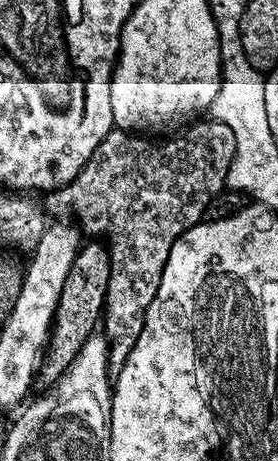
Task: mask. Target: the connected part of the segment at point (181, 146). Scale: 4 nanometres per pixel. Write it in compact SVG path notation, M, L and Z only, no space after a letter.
M213 120L197 122L198 121L195 121L181 136L174 136L169 140L151 140L149 137L139 136L133 132L127 132L115 128L111 130L109 136L107 136L106 139L94 149L92 156L84 164L84 168L69 182L67 186L60 186L58 189L51 190L45 195L45 209L49 211L51 215L54 213L54 216L69 216L80 227L83 235L106 236L102 234L110 234L110 238L108 237L108 245L110 247L112 272L110 273L110 283L108 284L108 292L106 293L104 333L106 336L106 343L110 346L111 375L116 376L122 371L124 360L128 360L128 352L132 352L132 348L136 348L136 340L140 340L140 332L144 328L146 313L158 291L160 276L164 272L164 264L172 252L172 244L176 244L178 237L180 237L188 228L192 228L196 223L203 221L208 204L217 194L222 193L226 186L226 177L228 176L230 165L232 164L234 153L236 152L236 136L232 136L232 128L228 128L228 124L224 124L223 122L215 122Z

